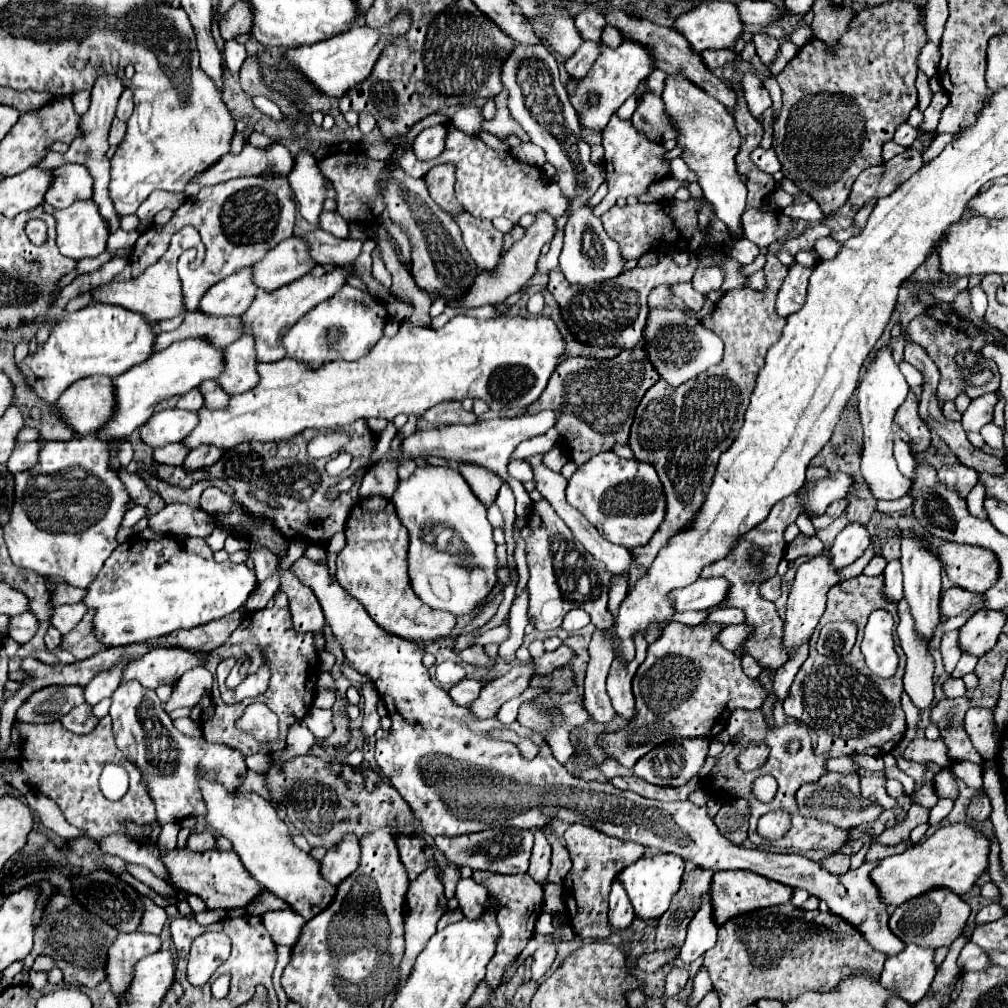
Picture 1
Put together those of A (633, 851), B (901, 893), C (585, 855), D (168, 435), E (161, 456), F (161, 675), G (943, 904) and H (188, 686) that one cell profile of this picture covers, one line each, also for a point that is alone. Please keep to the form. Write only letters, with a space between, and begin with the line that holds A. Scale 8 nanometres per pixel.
A C
B
D
E
F
G
H

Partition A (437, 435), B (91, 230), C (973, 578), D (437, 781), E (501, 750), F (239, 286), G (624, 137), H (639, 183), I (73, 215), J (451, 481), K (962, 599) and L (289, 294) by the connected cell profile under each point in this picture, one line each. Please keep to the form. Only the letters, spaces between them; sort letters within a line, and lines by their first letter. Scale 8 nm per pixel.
A
B I
C
D E
F
G H
J
K
L

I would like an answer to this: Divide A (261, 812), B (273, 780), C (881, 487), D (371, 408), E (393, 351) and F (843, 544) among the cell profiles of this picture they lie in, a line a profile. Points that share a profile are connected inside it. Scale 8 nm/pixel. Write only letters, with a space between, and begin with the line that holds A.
A
B
C
D E
F

